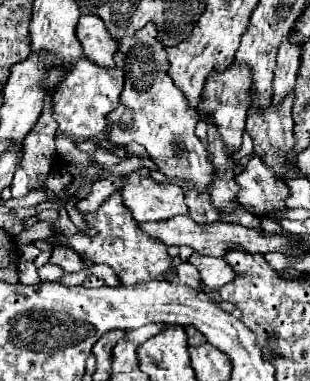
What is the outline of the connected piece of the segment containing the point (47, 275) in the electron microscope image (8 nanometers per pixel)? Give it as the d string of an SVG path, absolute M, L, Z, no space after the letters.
M44 264L40 270L38 270L38 274L40 274L40 278L44 280L44 282L58 282L60 280L60 276L64 274L64 270L60 268L60 266L56 266L56 264Z

